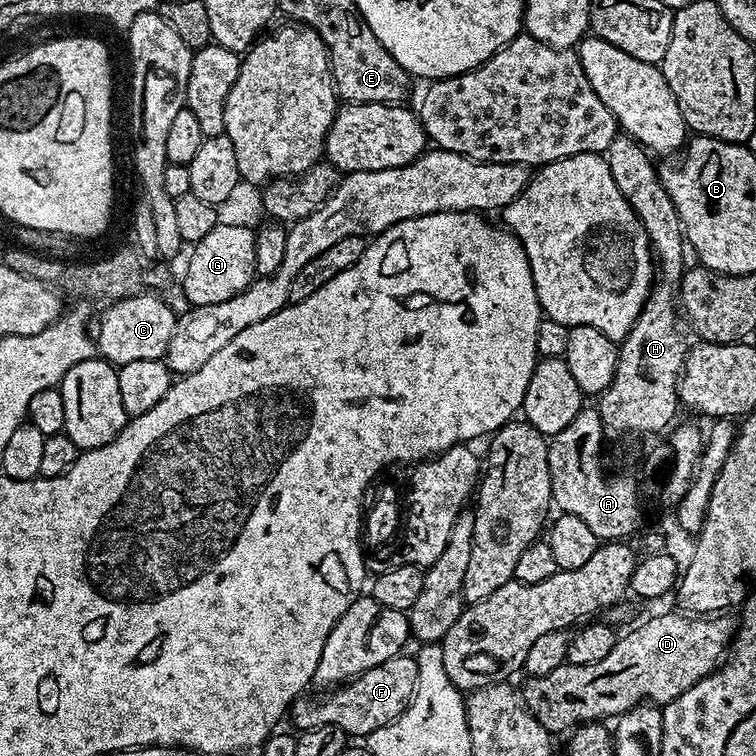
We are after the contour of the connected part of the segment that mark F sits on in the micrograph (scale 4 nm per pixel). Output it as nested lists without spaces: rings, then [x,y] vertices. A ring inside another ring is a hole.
[[[401,654],[394,658],[386,658],[378,666],[363,672],[354,680],[349,680],[323,694],[316,694],[313,700],[297,698],[290,709],[291,727],[300,732],[309,732],[318,726],[338,726],[345,737],[368,737],[374,730],[392,724],[408,708],[412,701],[414,686],[418,682],[418,662],[415,655]]]

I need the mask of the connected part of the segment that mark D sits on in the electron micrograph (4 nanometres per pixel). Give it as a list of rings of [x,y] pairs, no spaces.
[[[671,611],[660,612],[625,636],[623,633],[614,650],[602,662],[594,662],[594,666],[566,662],[558,670],[550,670],[550,674],[528,676],[522,695],[530,714],[549,734],[567,733],[581,724],[611,721],[645,701],[663,706],[686,694],[690,686],[720,667],[736,635],[738,620],[732,614],[694,616]]]

